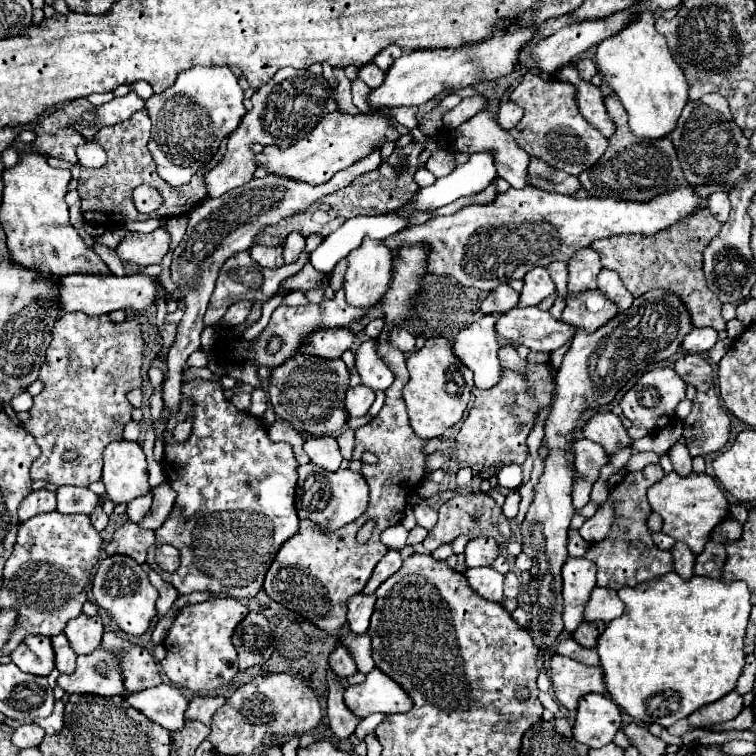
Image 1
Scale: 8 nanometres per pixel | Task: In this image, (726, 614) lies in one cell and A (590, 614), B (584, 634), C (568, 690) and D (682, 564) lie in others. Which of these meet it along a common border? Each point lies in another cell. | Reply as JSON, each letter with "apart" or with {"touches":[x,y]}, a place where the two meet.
{"A":{"touches":[623,609]},"B":{"touches":[599,635]},"C":{"touches":[603,677]},"D":{"touches":[681,576]}}

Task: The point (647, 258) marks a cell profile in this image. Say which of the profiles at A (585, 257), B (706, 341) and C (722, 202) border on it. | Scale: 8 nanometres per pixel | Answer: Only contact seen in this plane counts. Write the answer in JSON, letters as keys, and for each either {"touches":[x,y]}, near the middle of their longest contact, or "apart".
{"A":{"touches":[599,256]},"B":{"touches":[707,326]},"C":{"touches":[713,215]}}

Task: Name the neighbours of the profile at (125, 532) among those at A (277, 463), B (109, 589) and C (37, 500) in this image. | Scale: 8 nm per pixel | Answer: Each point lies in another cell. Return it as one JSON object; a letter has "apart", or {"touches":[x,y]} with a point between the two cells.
{"A":{"touches":[155,538]},"B":{"touches":[128,555]},"C":"apart"}

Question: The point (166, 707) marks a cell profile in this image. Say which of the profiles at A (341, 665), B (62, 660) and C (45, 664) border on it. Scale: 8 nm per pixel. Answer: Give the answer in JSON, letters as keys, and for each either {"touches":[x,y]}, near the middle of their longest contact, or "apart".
{"A":"apart","B":"apart","C":"apart"}

